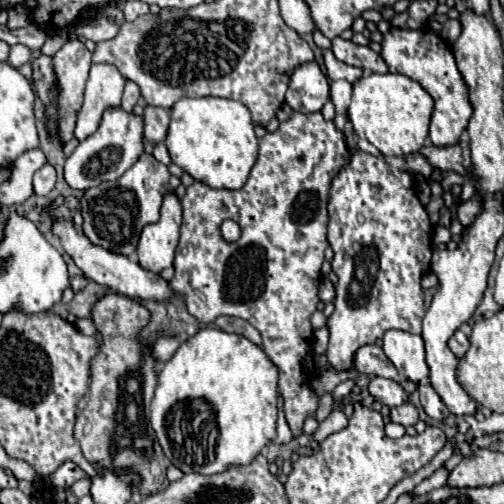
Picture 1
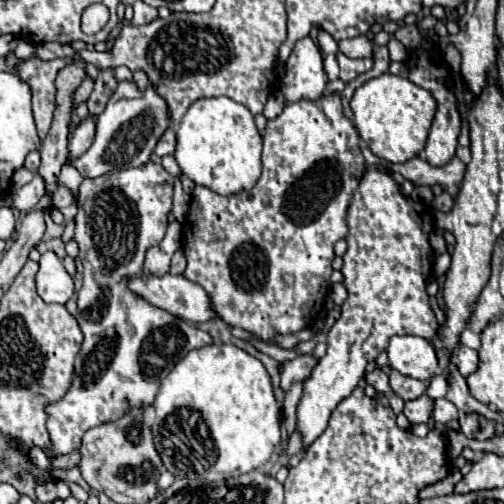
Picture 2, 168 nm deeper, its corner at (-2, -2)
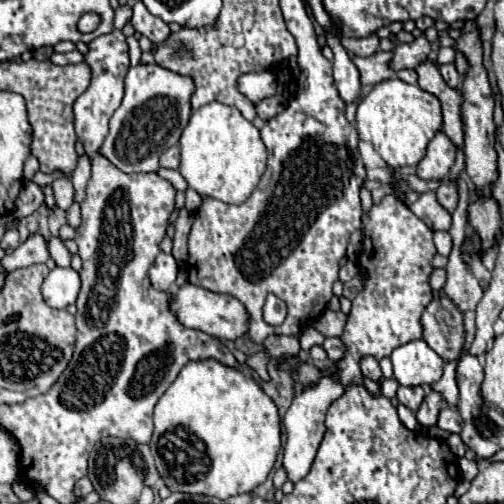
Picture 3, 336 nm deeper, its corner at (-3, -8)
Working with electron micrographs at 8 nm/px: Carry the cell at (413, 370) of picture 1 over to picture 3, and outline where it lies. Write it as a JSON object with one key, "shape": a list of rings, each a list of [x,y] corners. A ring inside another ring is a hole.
{"shape":[[[413,340],[391,354],[393,376],[401,386],[425,386],[441,378],[443,360],[423,340]]]}

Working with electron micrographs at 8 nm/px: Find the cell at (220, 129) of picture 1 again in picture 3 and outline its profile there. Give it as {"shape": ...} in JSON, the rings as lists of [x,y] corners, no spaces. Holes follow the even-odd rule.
{"shape":[[[205,104],[195,110],[181,134],[179,148],[179,172],[187,180],[189,188],[225,204],[241,204],[251,196],[265,172],[269,156],[253,122],[245,120],[237,108],[225,104]]]}

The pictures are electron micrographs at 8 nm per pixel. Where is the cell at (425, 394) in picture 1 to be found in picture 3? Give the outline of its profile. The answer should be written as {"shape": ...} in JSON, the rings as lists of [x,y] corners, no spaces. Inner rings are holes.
{"shape":[[[443,406],[441,412],[439,412],[439,420],[437,420],[437,426],[445,432],[451,432],[451,434],[459,434],[461,432],[461,420],[459,420],[459,412],[457,410],[451,410],[449,406]]]}

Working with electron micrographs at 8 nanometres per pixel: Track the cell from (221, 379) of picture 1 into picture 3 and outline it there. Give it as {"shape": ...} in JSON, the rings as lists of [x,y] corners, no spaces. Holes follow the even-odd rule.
{"shape":[[[197,360],[187,364],[159,398],[153,420],[155,432],[149,446],[157,470],[171,492],[203,494],[221,500],[253,492],[265,482],[281,448],[281,420],[273,400],[251,376],[245,376],[237,368],[227,368],[217,360]]]}

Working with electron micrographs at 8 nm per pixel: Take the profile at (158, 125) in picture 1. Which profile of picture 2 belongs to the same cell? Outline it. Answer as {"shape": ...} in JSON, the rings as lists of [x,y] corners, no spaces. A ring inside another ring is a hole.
{"shape":[[[168,128],[168,130],[162,134],[162,138],[158,140],[154,152],[156,152],[158,156],[166,156],[166,154],[172,154],[174,148],[176,148],[176,134],[174,134],[172,128]]]}

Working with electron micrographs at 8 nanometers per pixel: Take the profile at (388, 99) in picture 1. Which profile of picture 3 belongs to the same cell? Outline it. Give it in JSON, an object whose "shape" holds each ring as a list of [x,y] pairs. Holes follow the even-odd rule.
{"shape":[[[397,76],[379,82],[357,106],[355,128],[359,132],[359,138],[371,142],[377,154],[391,168],[417,166],[417,162],[425,156],[429,140],[441,130],[441,126],[443,114],[439,98],[421,90],[419,86],[411,86],[399,80]]]}

